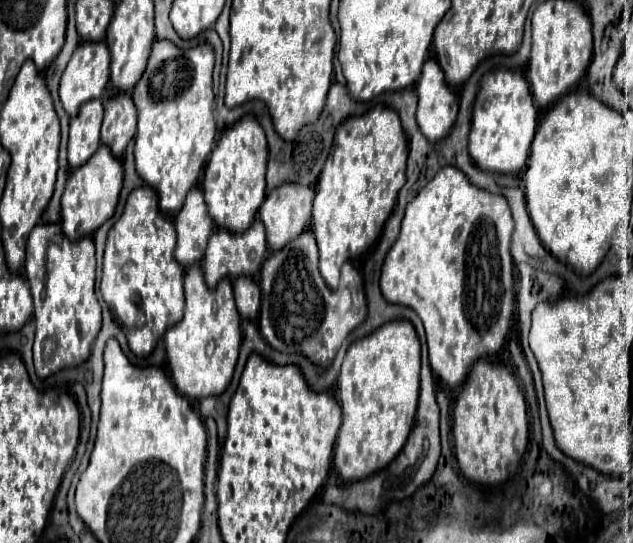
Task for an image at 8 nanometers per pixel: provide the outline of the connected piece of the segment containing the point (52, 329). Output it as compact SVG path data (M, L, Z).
M37 224L27 240L27 260L25 260L25 278L31 282L31 296L35 302L35 342L33 342L33 360L39 378L47 378L63 368L83 364L91 346L101 330L101 306L95 298L95 246L93 240L81 238L79 242L69 242L59 224Z

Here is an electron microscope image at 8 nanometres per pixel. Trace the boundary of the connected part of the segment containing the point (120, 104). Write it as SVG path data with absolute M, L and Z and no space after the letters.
M107 92L103 96L105 102L105 120L101 128L101 142L111 148L115 158L123 158L127 144L135 136L137 110L129 94L117 94L109 98Z

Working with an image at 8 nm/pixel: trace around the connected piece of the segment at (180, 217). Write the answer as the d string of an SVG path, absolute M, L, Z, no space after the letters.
M199 188L189 190L183 208L175 216L175 228L177 228L175 260L183 268L199 264L205 254L207 238L213 232L213 222L211 216L207 214L207 204Z

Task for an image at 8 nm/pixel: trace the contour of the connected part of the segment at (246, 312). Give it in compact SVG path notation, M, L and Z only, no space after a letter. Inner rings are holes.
M235 278L233 280L233 292L235 292L235 304L241 314L241 320L255 322L259 316L259 284L253 278Z

